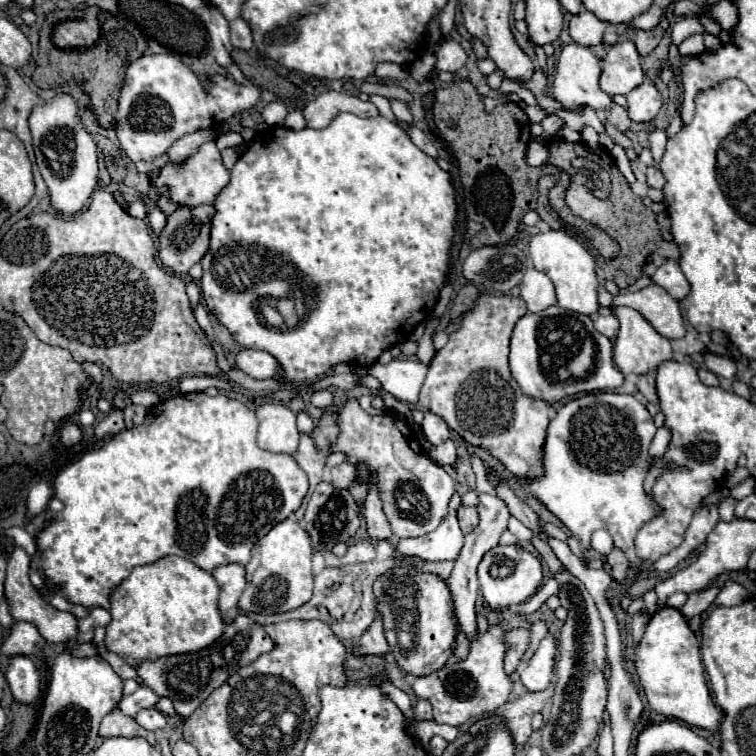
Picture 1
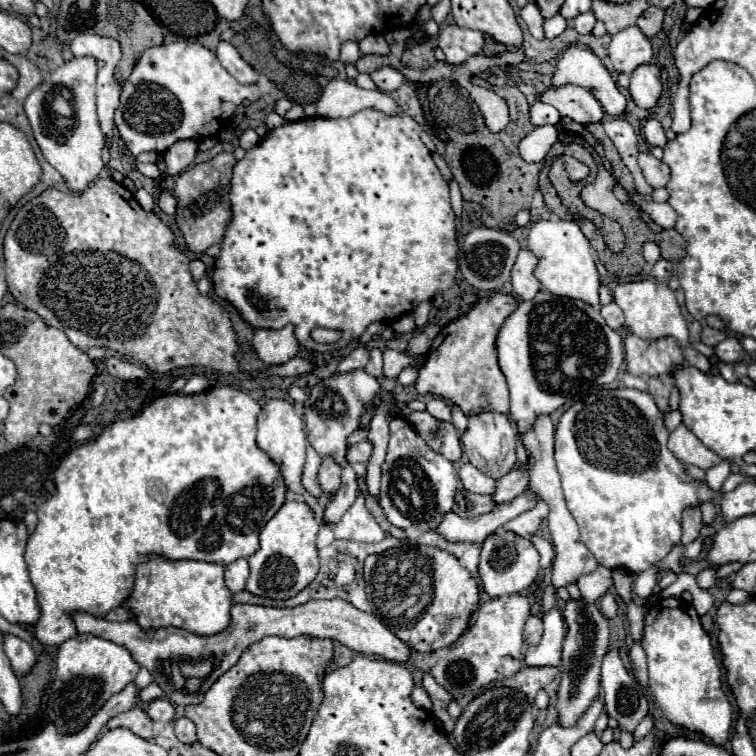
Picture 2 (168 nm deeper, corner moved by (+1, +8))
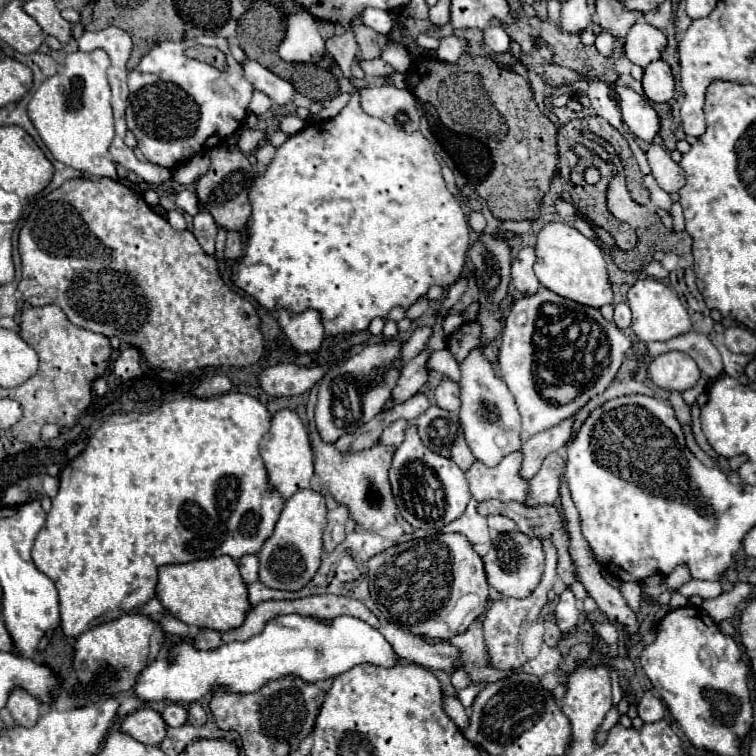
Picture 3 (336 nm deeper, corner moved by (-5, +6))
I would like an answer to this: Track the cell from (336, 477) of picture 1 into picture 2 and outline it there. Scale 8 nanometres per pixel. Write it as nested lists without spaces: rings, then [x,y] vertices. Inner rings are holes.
[[[362,440],[362,442],[358,442],[358,444],[354,444],[354,446],[348,448],[346,460],[348,460],[348,464],[356,464],[356,462],[366,464],[368,458],[370,458],[370,454],[372,454],[372,450],[374,450],[372,442],[370,440]]]

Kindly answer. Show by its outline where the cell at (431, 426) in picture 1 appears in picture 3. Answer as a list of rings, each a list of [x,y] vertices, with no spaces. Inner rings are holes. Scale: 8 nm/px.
[[[444,378],[440,382],[440,386],[434,390],[434,400],[442,410],[458,412],[458,406],[460,406],[460,388],[458,388],[458,384]]]

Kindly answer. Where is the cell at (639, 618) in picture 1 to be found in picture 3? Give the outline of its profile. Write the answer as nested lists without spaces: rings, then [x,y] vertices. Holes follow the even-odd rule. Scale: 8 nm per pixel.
[[[646,690],[642,700],[638,702],[638,716],[642,718],[642,722],[650,724],[650,722],[660,722],[664,720],[664,704],[662,700],[652,692],[652,690]]]

